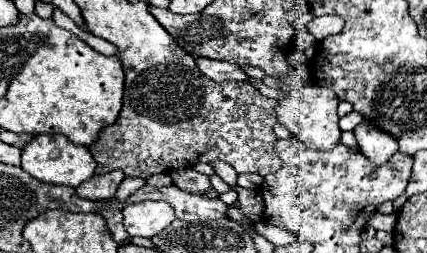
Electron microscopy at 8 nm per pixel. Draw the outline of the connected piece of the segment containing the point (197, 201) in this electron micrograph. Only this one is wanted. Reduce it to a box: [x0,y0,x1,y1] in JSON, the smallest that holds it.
[113,184,229,222]

